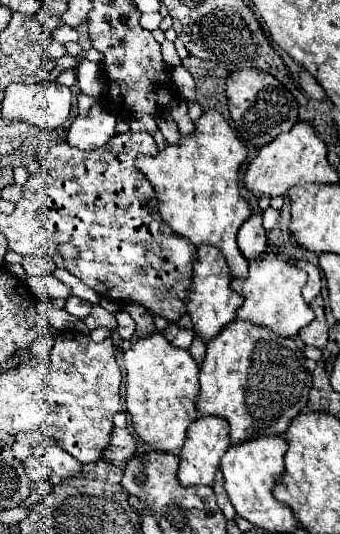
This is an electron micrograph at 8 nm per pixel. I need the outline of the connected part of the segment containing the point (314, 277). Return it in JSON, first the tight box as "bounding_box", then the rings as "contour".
{"bounding_box":[297,260,321,302],"contour":[[[299,260],[297,266],[303,268],[303,270],[309,274],[309,280],[307,280],[307,284],[303,286],[303,298],[305,298],[307,302],[311,302],[311,300],[321,292],[321,274],[319,274],[319,270],[317,270],[313,264],[309,264],[309,262]]]}

